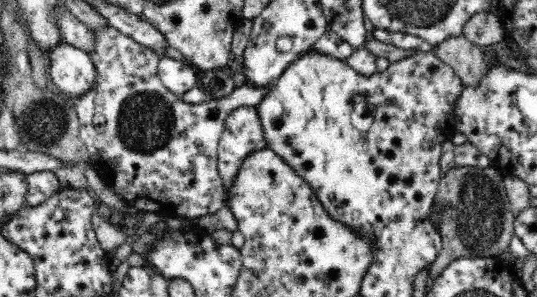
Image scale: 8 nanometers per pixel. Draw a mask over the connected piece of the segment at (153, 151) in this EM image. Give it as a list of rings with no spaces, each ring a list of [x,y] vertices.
[[[110,25],[91,31],[95,34],[95,44],[88,54],[96,69],[96,81],[90,91],[75,101],[80,122],[79,137],[87,147],[91,166],[127,205],[137,210],[158,212],[159,209],[168,209],[179,217],[199,218],[222,209],[226,204],[227,190],[217,170],[217,149],[225,129],[225,119],[236,107],[258,105],[268,93],[270,84],[256,87],[246,83],[243,87],[234,88],[225,98],[189,104],[161,82],[157,67],[162,57],[151,47],[136,42]]]

